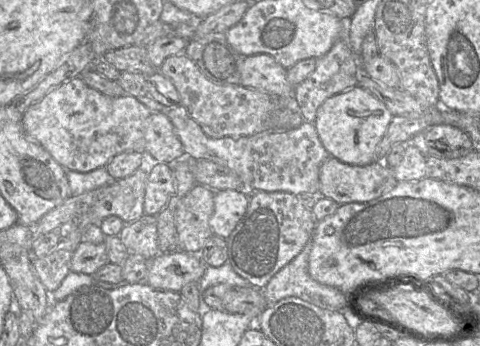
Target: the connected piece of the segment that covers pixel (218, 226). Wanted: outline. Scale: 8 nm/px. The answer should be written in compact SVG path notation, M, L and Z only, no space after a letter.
M222 189L214 194L214 212L209 224L214 235L227 239L245 215L250 196L243 192Z

